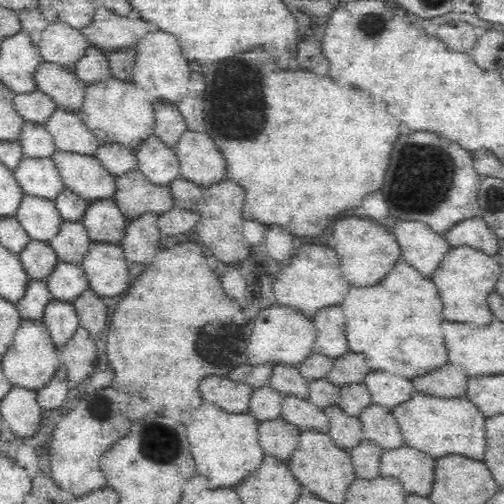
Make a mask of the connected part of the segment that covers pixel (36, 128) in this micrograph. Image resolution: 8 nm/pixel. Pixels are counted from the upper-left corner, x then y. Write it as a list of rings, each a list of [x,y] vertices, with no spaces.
[[[23,120],[22,124],[20,124],[16,140],[24,157],[48,157],[55,149],[50,133],[41,123]]]

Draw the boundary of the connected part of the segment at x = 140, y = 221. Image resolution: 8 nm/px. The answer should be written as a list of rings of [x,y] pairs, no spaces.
[[[142,213],[125,223],[118,246],[128,264],[132,262],[150,262],[158,251],[160,233],[157,228],[157,213]]]

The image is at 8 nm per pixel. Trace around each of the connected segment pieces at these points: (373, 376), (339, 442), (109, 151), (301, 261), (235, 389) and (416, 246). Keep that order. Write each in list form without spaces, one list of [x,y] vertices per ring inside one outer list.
[[[370,371],[361,380],[368,389],[368,395],[372,403],[383,407],[396,406],[398,402],[404,402],[412,396],[414,391],[410,379],[394,378],[394,375],[386,371]]]
[[[336,404],[322,406],[320,410],[328,419],[326,434],[336,446],[350,450],[361,442],[363,437],[358,417],[344,413]]]
[[[99,142],[92,156],[103,169],[106,169],[106,172],[113,176],[134,169],[134,153],[129,146]]]
[[[302,244],[290,266],[286,266],[277,273],[278,280],[273,280],[273,291],[278,304],[294,308],[304,316],[310,318],[317,310],[340,304],[346,294],[346,278],[342,278],[342,270],[338,270],[338,258],[334,258],[334,252],[330,246],[318,246],[318,244]]]
[[[210,376],[198,382],[202,400],[214,403],[228,413],[246,413],[253,388],[243,382],[234,382],[226,376]]]
[[[396,220],[392,232],[400,247],[400,258],[423,275],[434,272],[451,247],[442,234],[434,233],[419,220]]]

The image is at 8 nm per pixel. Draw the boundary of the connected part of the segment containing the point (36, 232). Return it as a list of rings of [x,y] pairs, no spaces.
[[[23,195],[14,212],[19,226],[35,241],[48,241],[58,233],[63,220],[52,199]]]

